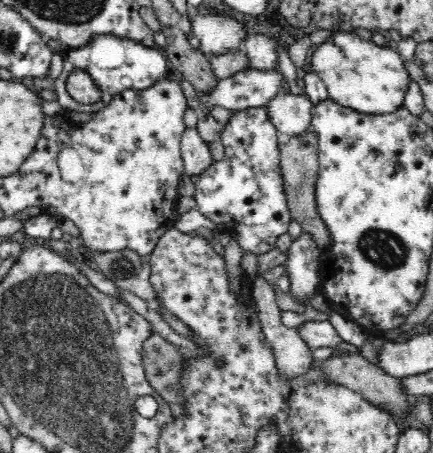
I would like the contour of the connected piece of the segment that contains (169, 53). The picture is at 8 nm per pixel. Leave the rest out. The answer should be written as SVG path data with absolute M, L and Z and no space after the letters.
M161 23L159 30L167 42L162 51L172 73L188 79L196 92L208 92L219 81L211 73L209 61L189 44L185 33L176 26Z

